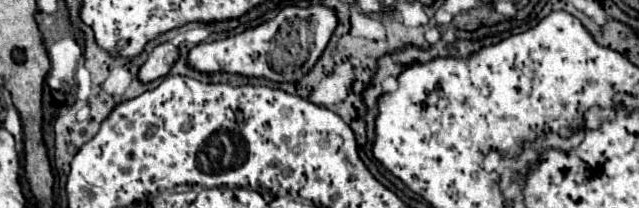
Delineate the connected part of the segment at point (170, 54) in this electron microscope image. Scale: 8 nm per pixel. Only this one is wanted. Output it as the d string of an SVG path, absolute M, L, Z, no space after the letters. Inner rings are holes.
M160 43L154 47L154 51L148 55L146 63L140 67L138 77L142 83L154 81L158 77L164 77L170 73L172 65L178 59L178 47L172 43Z

